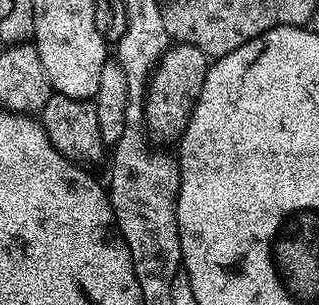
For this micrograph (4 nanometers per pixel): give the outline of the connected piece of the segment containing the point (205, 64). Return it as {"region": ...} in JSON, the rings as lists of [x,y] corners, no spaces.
{"region":[[[174,42],[167,48],[151,77],[149,90],[144,98],[146,120],[156,135],[163,136],[171,142],[181,137],[182,131],[188,126],[191,114],[194,113],[194,107],[200,98],[200,90],[204,86],[206,71],[210,66],[211,61],[203,52],[196,50],[196,46]]]}

